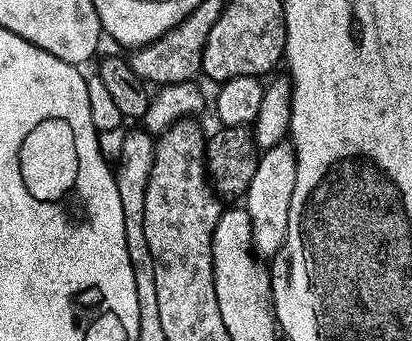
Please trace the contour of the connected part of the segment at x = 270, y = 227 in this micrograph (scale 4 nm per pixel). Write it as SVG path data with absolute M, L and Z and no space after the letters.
M292 145L273 146L258 157L249 190L244 194L243 208L249 213L251 220L253 248L262 259L272 259L281 253L281 247L285 245L289 223L289 201L291 192L295 192L296 167L297 155L294 154Z

